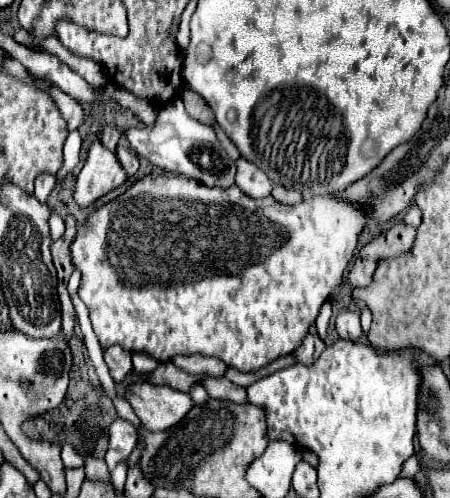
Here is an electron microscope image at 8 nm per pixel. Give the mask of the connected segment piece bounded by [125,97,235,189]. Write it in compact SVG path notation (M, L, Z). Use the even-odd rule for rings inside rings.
M173 97L171 101L167 101L163 106L159 108L158 117L156 123L151 127L143 127L143 129L129 129L127 133L127 139L131 143L131 147L145 159L151 161L151 165L163 169L163 171L169 171L169 173L179 173L183 177L189 177L189 179L195 179L203 185L209 185L209 187L231 187L235 183L235 161L231 161L225 153L225 149L219 145L217 137L215 137L215 131L209 127L209 125L203 125L199 123L197 119L189 117L185 107L183 107L183 101L179 97ZM199 149L213 149L221 163L223 163L223 171L221 173L211 173L211 171L205 171L201 169L197 163L191 161L191 153L193 151L199 151Z

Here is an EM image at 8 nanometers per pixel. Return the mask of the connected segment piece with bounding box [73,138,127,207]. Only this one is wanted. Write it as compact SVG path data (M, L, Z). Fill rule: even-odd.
M97 139L87 155L87 161L77 177L73 201L79 207L89 207L99 197L107 195L121 183L125 183L127 175L123 167L119 165L115 153L111 153L107 147L103 147L101 139Z

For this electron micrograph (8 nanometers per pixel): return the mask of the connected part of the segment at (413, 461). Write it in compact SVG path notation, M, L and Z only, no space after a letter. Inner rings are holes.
M411 455L403 465L401 465L401 473L399 477L413 477L419 471L419 459L415 455Z

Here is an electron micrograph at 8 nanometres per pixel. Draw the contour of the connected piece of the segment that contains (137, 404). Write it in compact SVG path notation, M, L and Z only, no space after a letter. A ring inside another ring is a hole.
M135 381L129 385L125 399L141 419L141 425L153 433L177 425L193 407L189 393L171 389L169 385L153 385L149 381Z

